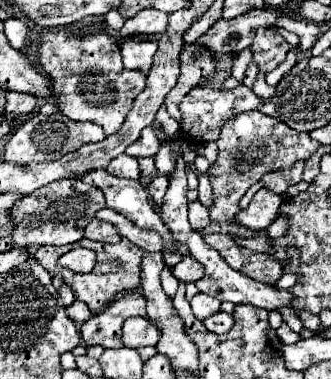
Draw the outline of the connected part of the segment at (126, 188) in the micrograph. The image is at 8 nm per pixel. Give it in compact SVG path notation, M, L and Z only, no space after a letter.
M93 169L93 171L87 171L83 175L77 177L79 181L83 183L89 183L93 187L99 187L103 193L105 193L105 199L107 199L107 207L111 207L113 211L125 215L131 223L135 223L137 227L141 229L153 229L157 231L161 237L163 237L163 245L165 245L165 253L163 253L163 259L165 259L165 265L169 267L175 267L183 257L175 253L175 243L173 243L173 235L169 233L169 229L165 229L159 213L155 213L155 209L151 207L149 203L149 197L145 193L145 187L139 183L139 181L133 181L133 179L119 179L119 177L113 177L109 175L105 169Z

